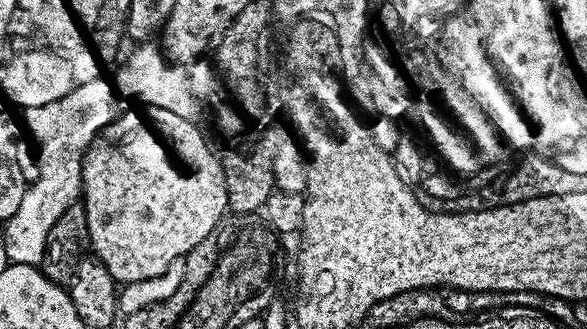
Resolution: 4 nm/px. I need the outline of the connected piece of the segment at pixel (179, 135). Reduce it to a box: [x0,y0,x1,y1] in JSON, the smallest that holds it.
[81,107,221,283]

